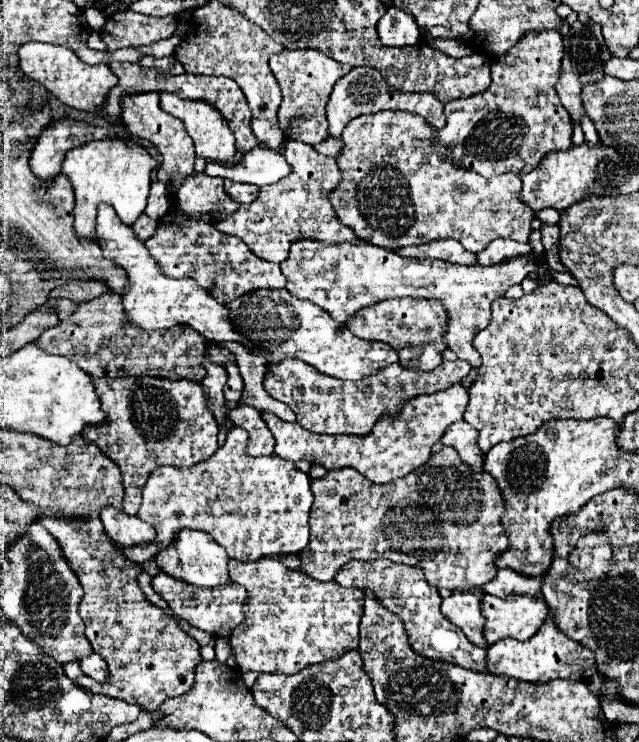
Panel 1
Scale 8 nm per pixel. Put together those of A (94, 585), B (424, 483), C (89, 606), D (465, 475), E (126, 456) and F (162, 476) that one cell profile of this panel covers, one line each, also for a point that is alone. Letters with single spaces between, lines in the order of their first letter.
A C
B D
E
F

